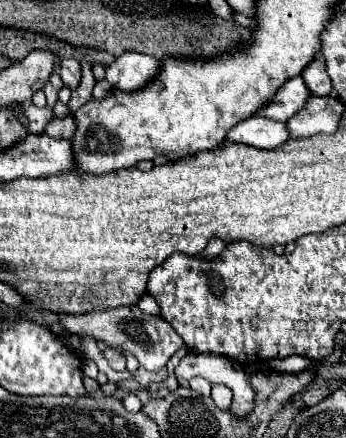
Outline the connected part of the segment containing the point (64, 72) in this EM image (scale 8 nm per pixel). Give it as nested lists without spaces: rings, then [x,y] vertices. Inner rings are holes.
[[[64,59],[62,67],[60,67],[60,77],[62,77],[64,85],[74,91],[80,85],[80,79],[82,79],[80,63],[76,59]]]

